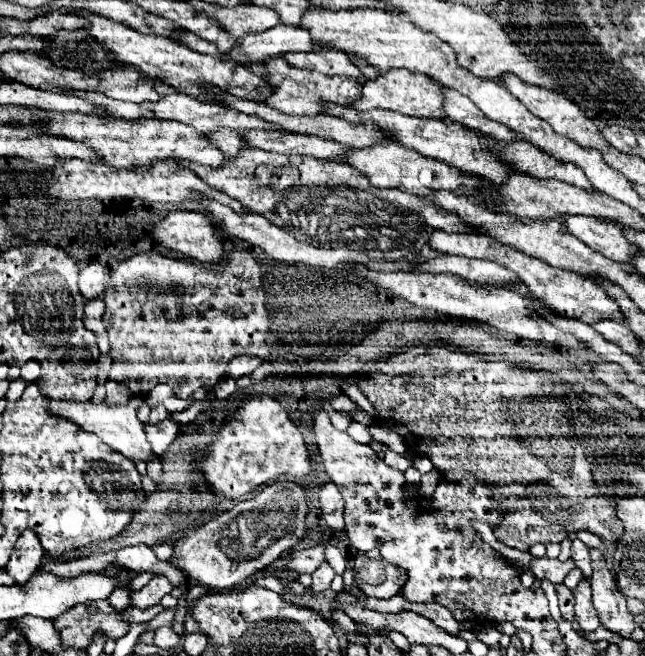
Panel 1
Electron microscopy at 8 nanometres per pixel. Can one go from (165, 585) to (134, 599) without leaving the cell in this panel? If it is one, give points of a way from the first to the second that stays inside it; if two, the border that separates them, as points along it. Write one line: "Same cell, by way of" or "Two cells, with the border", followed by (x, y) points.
Same cell, by way of (150, 600)

